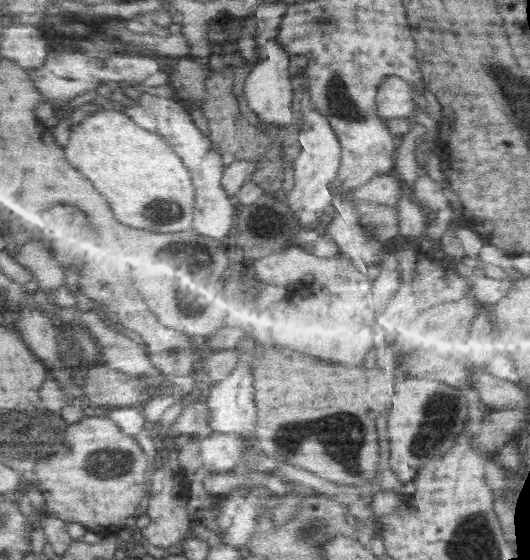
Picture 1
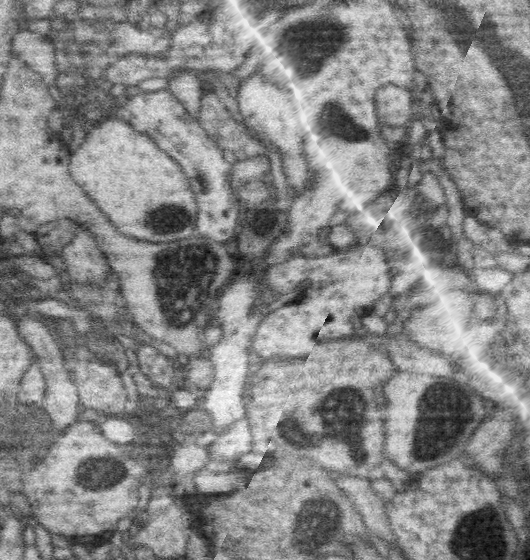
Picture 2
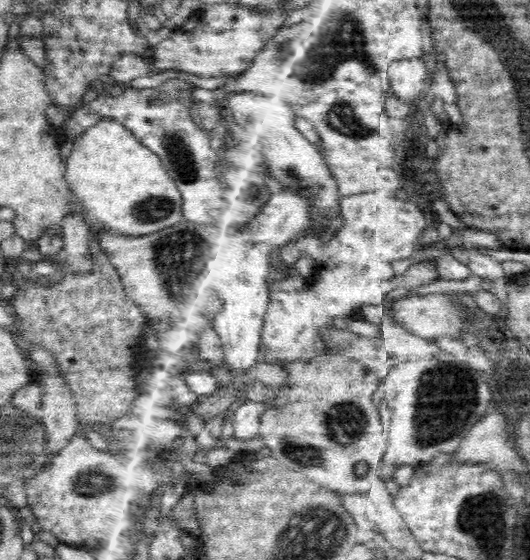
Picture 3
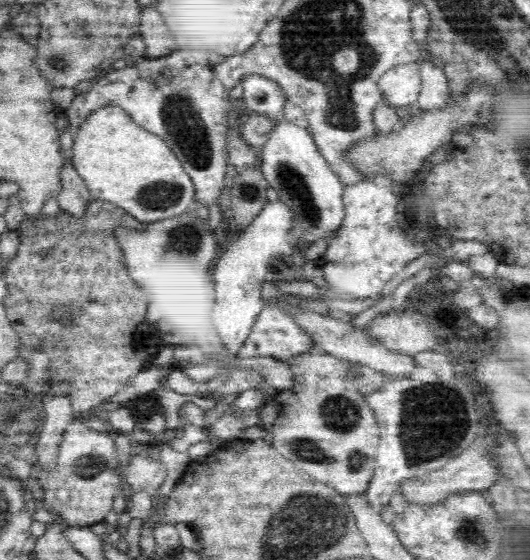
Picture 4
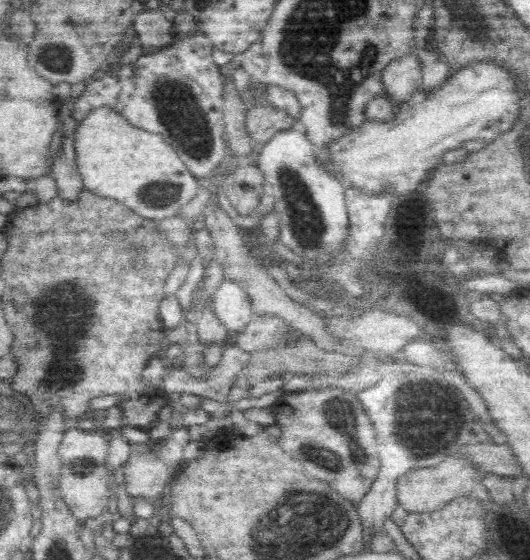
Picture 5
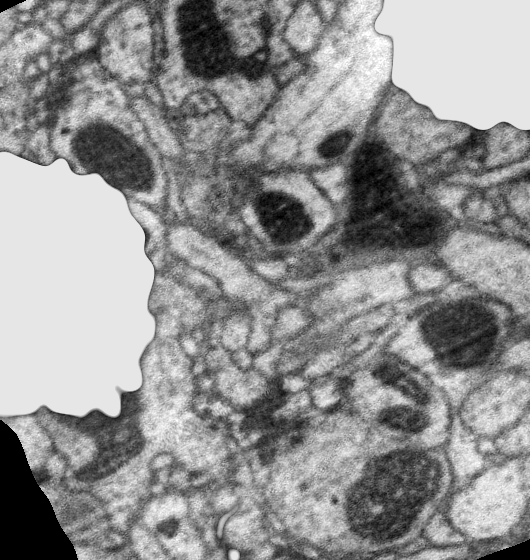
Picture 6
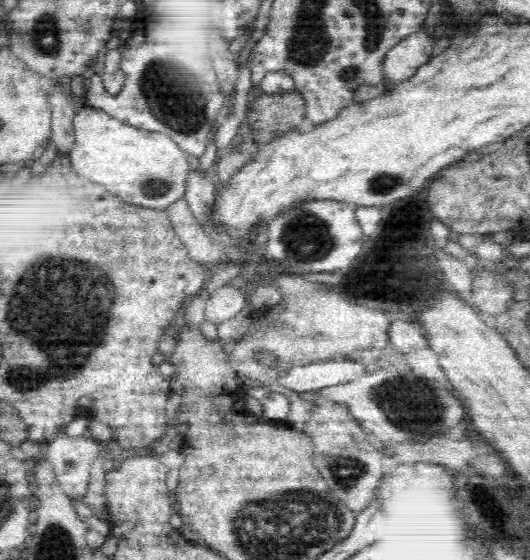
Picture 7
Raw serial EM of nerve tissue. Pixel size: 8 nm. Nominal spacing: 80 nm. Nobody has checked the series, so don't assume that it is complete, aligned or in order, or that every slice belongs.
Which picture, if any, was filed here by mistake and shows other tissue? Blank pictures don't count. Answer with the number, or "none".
none

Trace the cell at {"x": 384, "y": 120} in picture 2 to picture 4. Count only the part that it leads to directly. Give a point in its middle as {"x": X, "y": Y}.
{"x": 401, "y": 84}

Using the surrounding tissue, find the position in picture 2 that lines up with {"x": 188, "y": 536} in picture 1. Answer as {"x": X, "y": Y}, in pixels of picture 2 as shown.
{"x": 193, "y": 535}

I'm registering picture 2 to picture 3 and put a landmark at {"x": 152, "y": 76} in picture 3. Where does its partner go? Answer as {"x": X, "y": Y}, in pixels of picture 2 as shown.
{"x": 159, "y": 73}

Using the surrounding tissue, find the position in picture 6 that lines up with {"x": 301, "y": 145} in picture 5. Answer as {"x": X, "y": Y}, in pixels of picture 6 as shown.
{"x": 242, "y": 142}

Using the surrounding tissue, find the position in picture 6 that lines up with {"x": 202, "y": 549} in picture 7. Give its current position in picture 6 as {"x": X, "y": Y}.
{"x": 319, "y": 551}

